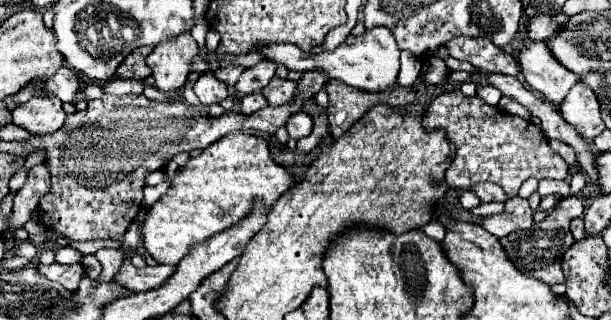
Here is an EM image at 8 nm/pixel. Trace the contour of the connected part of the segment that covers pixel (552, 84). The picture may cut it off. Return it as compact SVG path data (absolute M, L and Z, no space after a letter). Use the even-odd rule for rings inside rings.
M528 41L520 51L520 71L528 85L542 93L554 107L558 107L568 89L578 81L564 65L560 65L544 41Z

